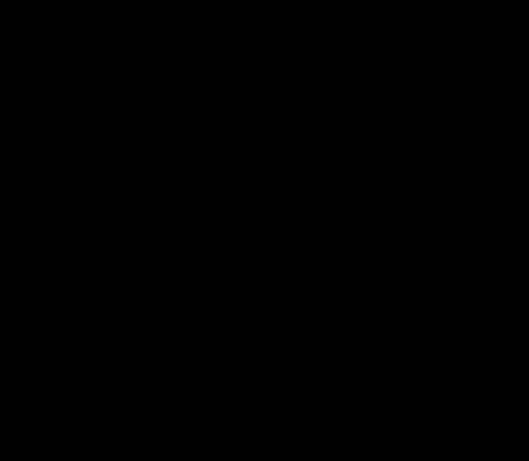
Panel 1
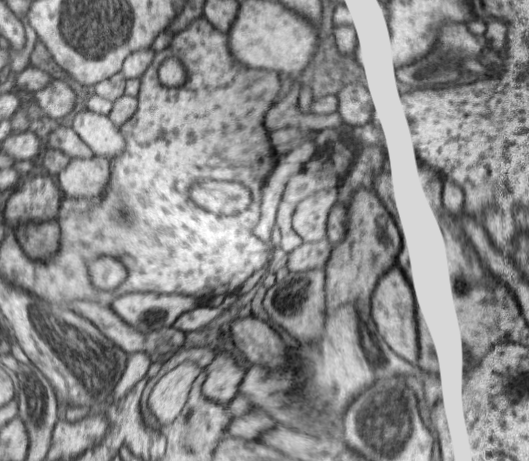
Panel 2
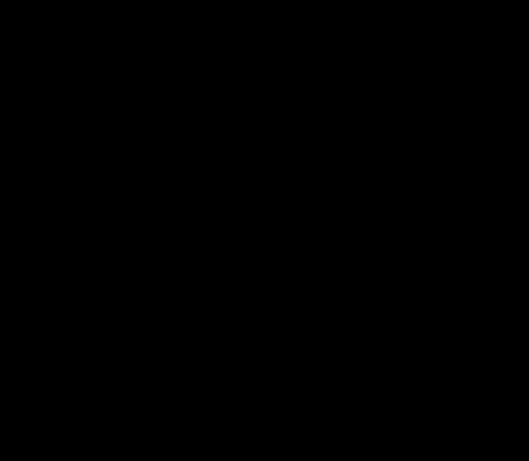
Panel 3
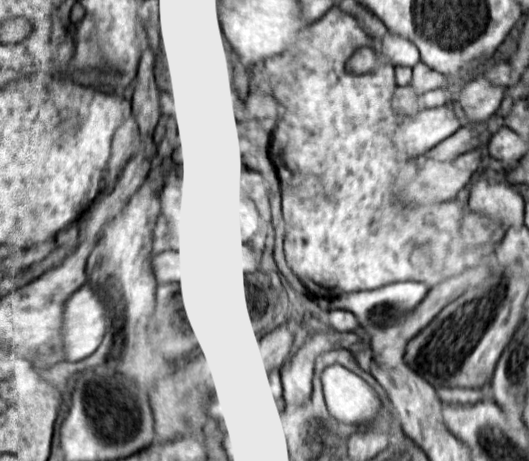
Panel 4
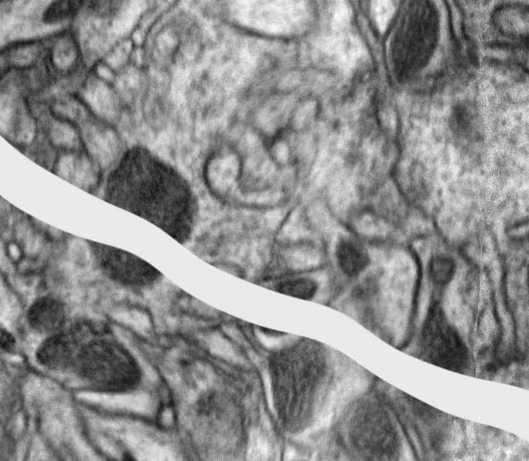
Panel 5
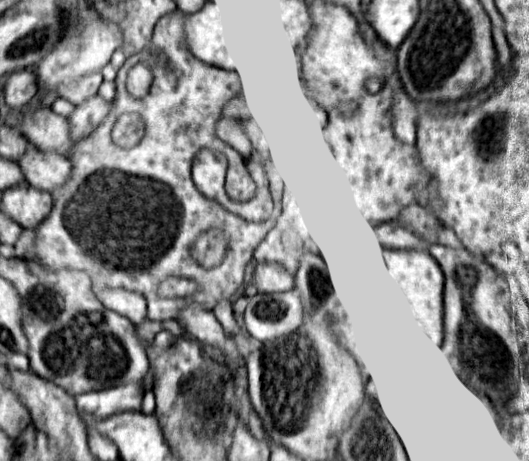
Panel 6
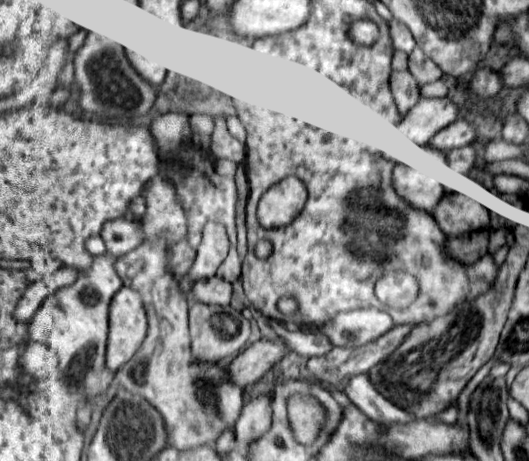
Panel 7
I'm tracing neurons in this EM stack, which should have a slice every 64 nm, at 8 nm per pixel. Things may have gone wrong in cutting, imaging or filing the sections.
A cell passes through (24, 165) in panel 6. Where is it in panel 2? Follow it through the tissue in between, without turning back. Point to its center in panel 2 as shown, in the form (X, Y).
(84, 179)

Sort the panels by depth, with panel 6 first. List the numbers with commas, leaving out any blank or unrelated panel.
6, 5, 7, 2, 4

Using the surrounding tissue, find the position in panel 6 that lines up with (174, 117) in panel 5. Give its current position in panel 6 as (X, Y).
(151, 135)

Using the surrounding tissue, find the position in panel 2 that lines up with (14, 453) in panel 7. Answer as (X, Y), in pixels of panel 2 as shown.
(521, 436)

